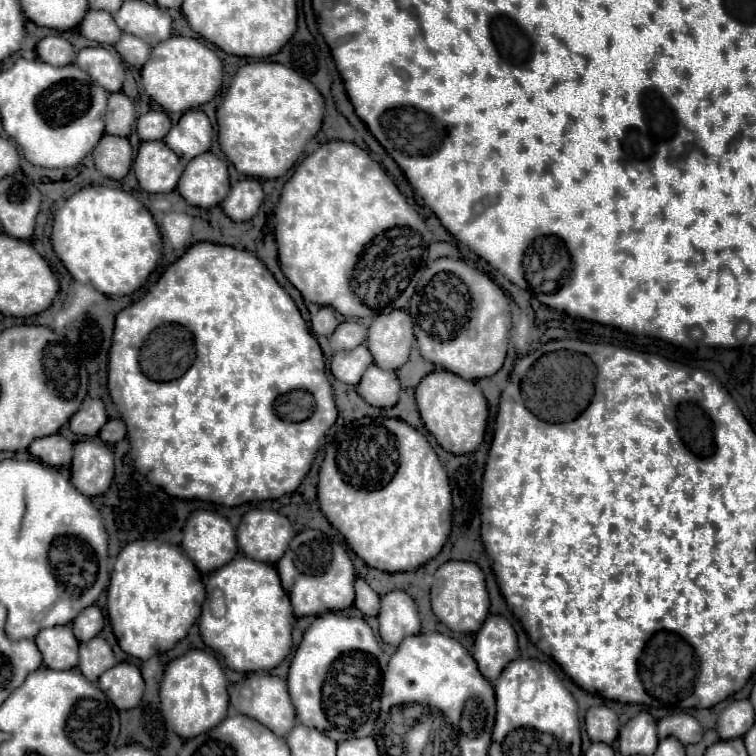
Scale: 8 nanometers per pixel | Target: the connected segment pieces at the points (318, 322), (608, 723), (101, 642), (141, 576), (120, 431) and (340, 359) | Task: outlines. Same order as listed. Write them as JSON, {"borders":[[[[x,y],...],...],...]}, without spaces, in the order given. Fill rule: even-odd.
{"borders":[[[[321,307],[313,317],[311,317],[311,329],[315,335],[325,335],[331,337],[331,333],[337,329],[337,313],[333,307]]],[[[597,705],[587,709],[585,713],[585,729],[591,741],[603,741],[603,743],[613,743],[617,737],[617,727],[619,719],[613,709],[607,705]]],[[[101,635],[87,641],[87,645],[81,645],[81,649],[79,649],[79,671],[89,681],[97,681],[99,675],[105,673],[107,669],[111,669],[113,665],[115,665],[113,651]]],[[[138,539],[125,545],[111,573],[107,589],[107,613],[119,647],[137,657],[149,659],[179,643],[201,615],[205,587],[201,575],[187,555],[157,539]]],[[[109,419],[103,429],[99,431],[99,439],[109,443],[109,445],[115,445],[117,441],[121,441],[125,437],[125,423],[121,419]]],[[[359,345],[351,351],[335,353],[331,359],[331,373],[347,385],[357,385],[371,363],[373,363],[373,357],[369,349],[365,345]]]]}

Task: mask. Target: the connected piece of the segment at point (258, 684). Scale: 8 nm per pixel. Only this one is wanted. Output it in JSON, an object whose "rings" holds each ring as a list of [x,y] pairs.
{"rings":[[[253,673],[247,679],[243,679],[241,683],[237,683],[235,685],[233,707],[239,713],[267,725],[279,737],[287,735],[291,731],[291,725],[295,725],[295,709],[291,705],[289,693],[287,693],[287,683],[285,683],[285,679],[269,675],[269,673]]]}

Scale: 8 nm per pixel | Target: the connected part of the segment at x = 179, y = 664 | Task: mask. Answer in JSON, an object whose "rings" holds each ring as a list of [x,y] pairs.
{"rings":[[[191,649],[185,655],[173,659],[161,681],[161,713],[165,723],[181,737],[197,737],[219,725],[227,715],[227,679],[219,661],[203,651]]]}

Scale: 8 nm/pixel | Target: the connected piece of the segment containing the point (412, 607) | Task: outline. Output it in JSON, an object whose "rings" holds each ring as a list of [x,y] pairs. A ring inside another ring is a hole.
{"rings":[[[389,591],[381,597],[379,635],[389,645],[399,645],[403,637],[415,635],[421,629],[415,601],[405,591]]]}

